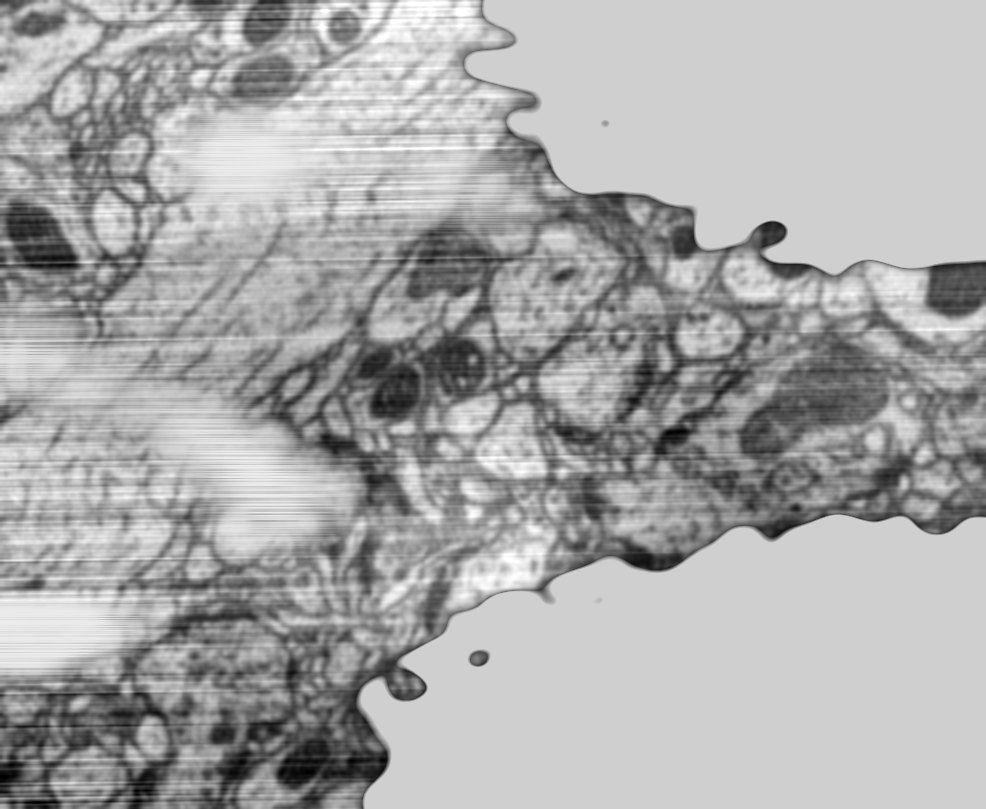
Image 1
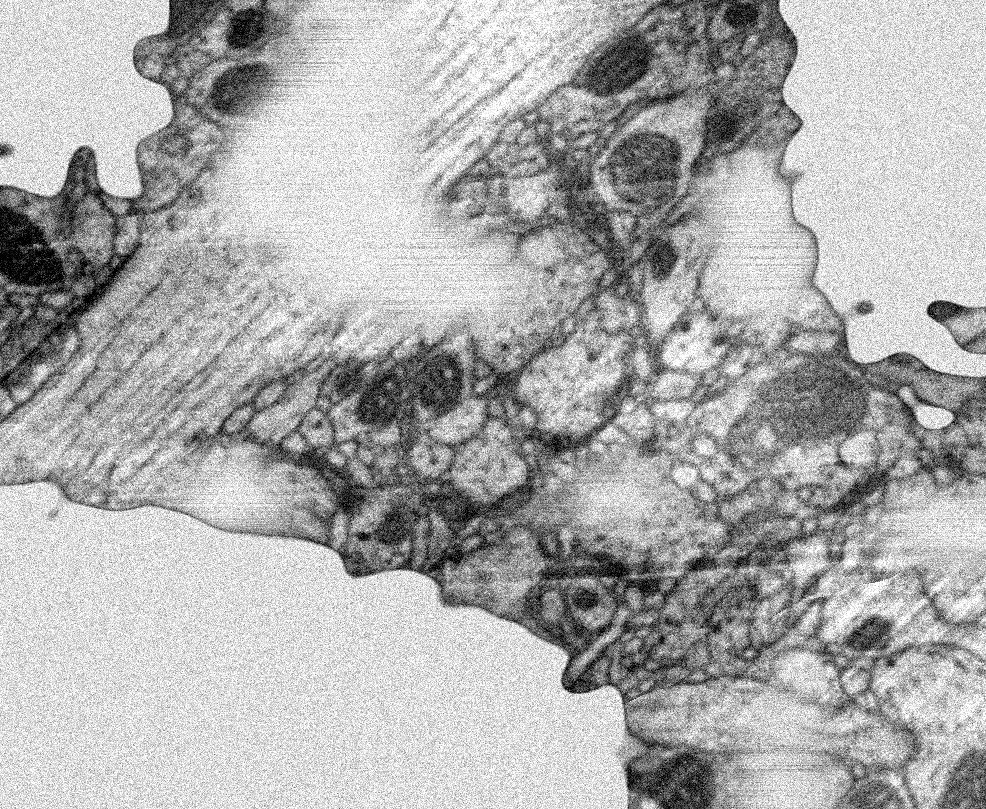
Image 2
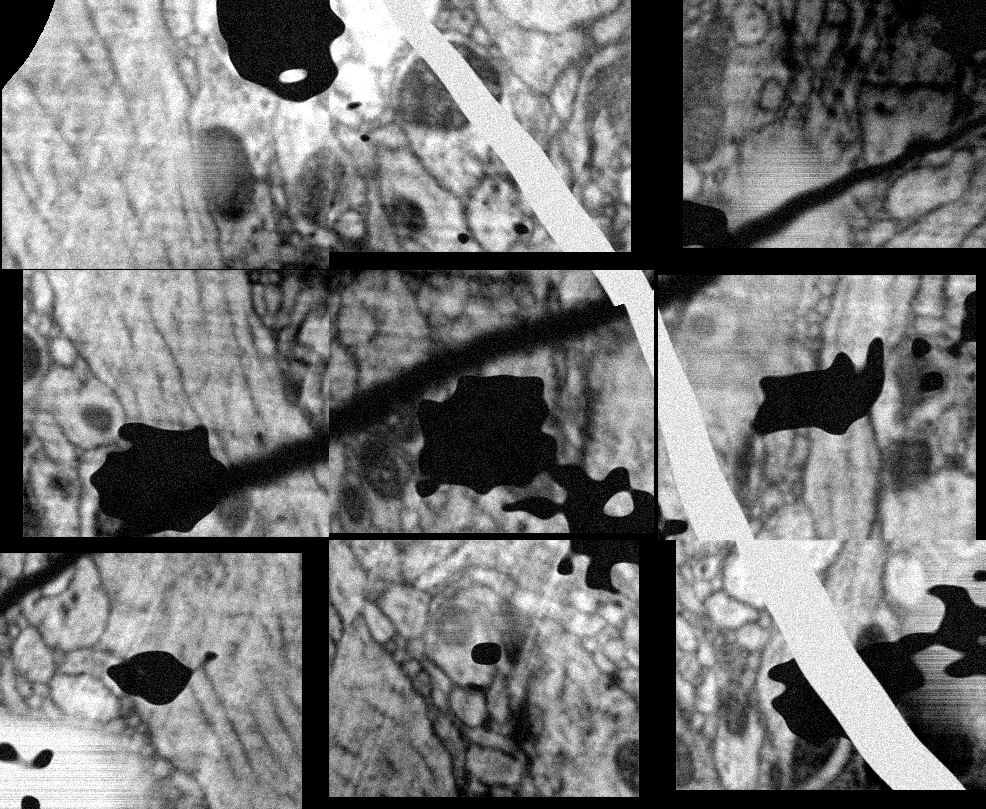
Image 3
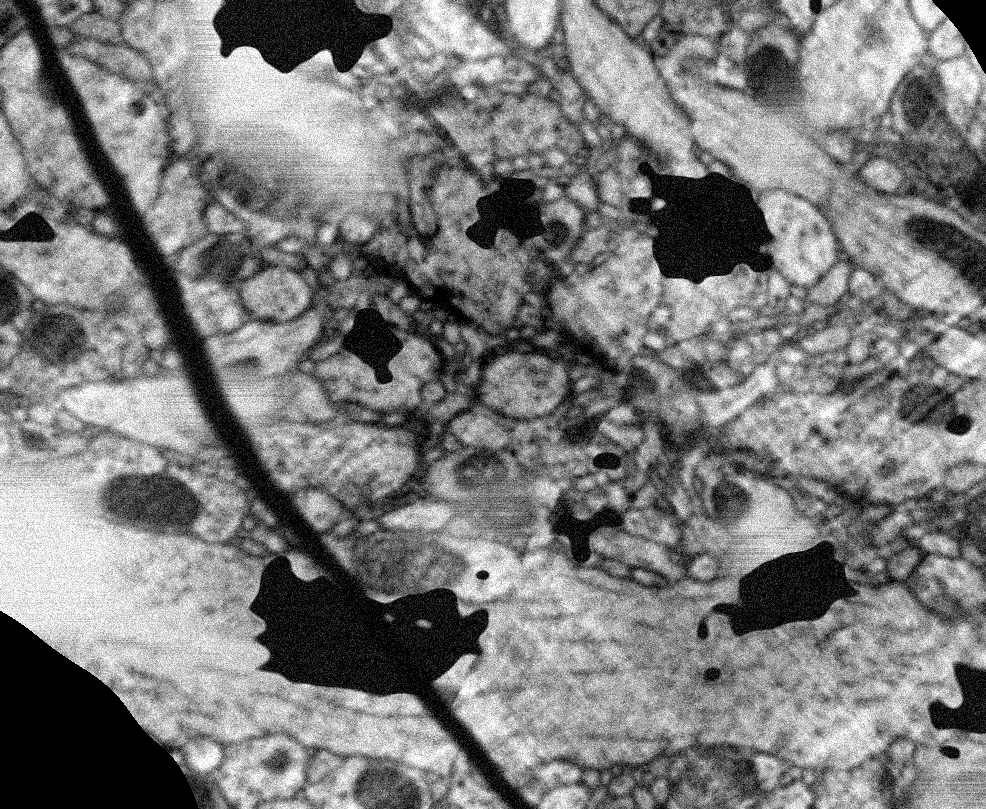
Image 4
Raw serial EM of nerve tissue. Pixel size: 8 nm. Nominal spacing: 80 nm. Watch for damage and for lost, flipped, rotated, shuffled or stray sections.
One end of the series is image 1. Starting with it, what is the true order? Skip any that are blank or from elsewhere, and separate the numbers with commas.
1, 2, 3, 4

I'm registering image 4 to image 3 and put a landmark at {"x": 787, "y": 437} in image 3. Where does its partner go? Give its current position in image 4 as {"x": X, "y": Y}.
{"x": 699, "y": 170}

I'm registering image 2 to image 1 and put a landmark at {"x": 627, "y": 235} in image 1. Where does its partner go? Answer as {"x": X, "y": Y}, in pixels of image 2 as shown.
{"x": 607, "y": 244}

